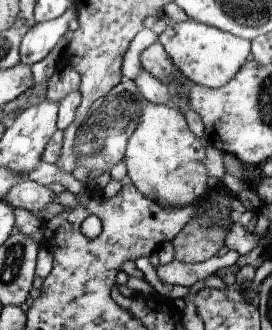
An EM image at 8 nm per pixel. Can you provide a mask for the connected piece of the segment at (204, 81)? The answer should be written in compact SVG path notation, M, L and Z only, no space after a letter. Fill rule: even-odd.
M192 19L179 22L175 26L167 26L158 38L166 55L179 72L194 85L211 89L226 87L235 79L235 76L242 71L242 67L246 65L252 44L234 33Z

